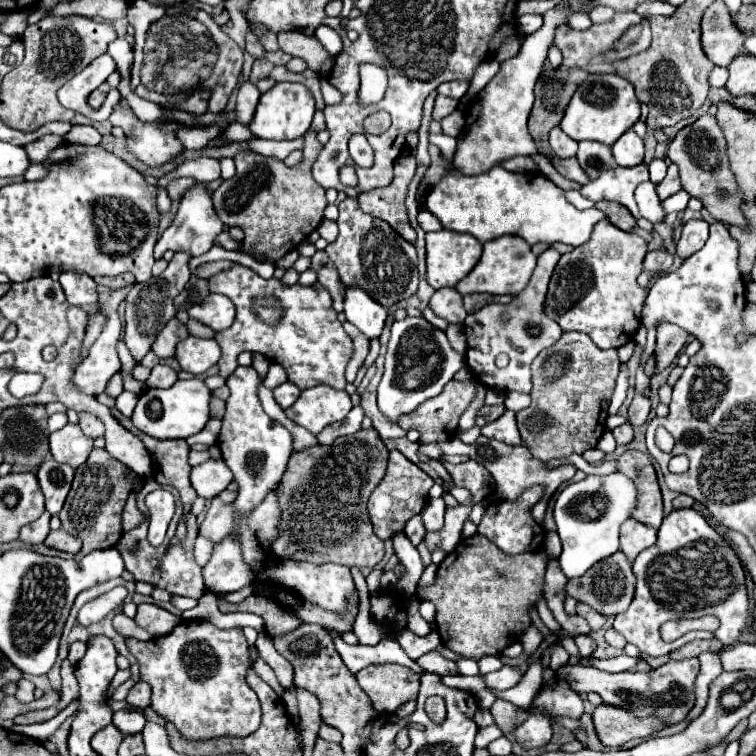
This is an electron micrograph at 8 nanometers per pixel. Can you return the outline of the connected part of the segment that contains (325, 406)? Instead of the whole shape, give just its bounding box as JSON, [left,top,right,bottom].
[286,385,352,435]

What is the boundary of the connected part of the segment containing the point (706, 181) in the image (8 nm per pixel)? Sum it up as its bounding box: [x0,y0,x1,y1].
[668,113,748,227]

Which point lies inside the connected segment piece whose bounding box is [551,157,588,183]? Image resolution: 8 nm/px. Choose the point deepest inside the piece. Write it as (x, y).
(569, 168)

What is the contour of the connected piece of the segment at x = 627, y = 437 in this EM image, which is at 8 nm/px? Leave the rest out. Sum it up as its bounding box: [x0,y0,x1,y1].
[612,423,634,445]

